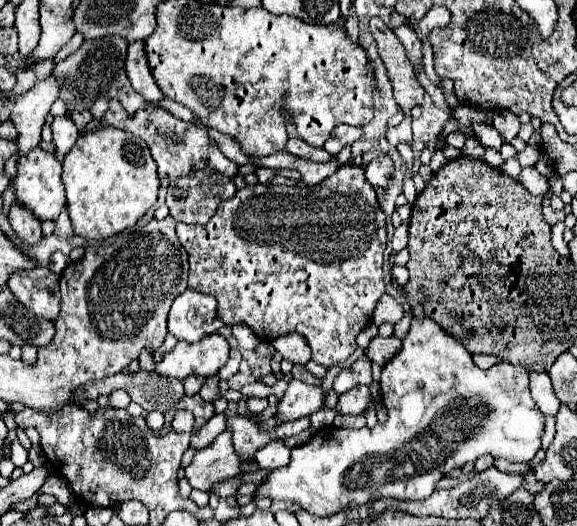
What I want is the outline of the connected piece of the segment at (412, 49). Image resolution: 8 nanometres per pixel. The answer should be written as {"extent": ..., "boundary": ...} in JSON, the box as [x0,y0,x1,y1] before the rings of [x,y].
{"extent":[394,25,422,73],"boundary":[[[400,25],[394,29],[394,35],[400,39],[400,43],[404,45],[406,49],[406,55],[408,59],[412,61],[412,67],[414,71],[418,73],[420,65],[422,65],[422,41],[418,39],[416,31],[412,27],[406,27],[406,25]]]}

